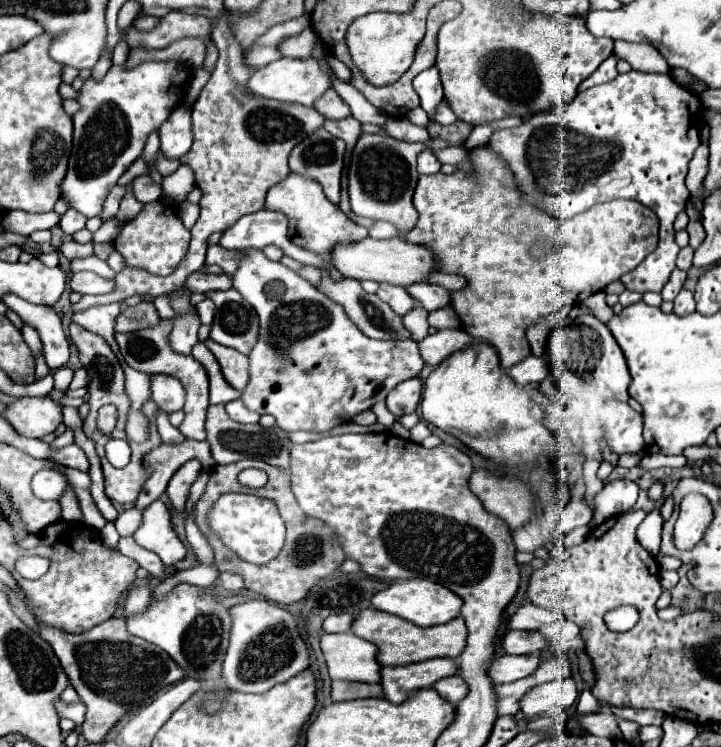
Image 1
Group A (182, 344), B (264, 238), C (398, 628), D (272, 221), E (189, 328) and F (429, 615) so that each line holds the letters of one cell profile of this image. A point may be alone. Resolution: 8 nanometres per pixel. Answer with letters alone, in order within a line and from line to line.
A E
B D
C
F

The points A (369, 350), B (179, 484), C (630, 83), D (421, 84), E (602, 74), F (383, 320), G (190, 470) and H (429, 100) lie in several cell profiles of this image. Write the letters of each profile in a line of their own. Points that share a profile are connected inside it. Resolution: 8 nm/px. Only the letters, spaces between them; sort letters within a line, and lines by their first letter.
A
B G
C
D H
E
F

